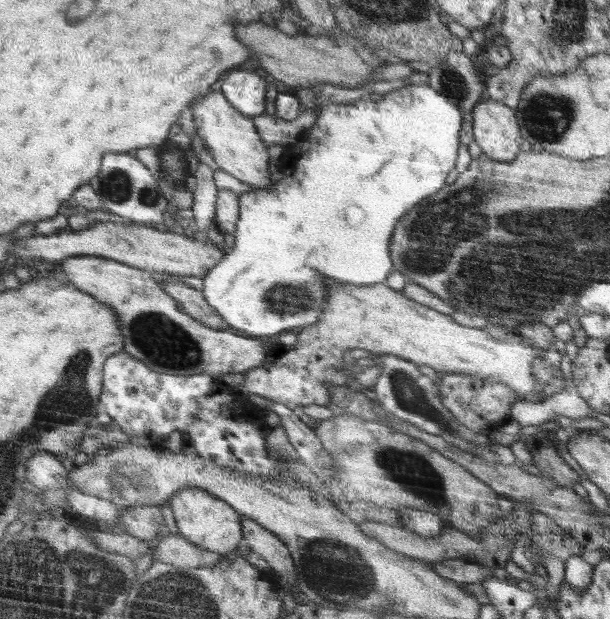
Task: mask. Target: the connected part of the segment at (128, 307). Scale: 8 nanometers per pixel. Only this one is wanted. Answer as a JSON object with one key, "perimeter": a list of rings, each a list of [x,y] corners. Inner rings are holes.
{"perimeter":[[[73,256],[62,262],[62,273],[68,278],[70,284],[80,290],[104,302],[117,314],[117,321],[120,322],[120,331],[124,335],[125,349],[127,354],[138,358],[138,361],[145,362],[150,369],[158,373],[200,375],[208,373],[218,378],[224,373],[244,373],[252,368],[257,368],[264,361],[266,347],[262,341],[252,337],[236,335],[234,331],[224,329],[213,329],[204,323],[190,317],[184,309],[179,307],[178,301],[170,297],[165,290],[154,280],[151,273],[144,270],[125,265],[124,263],[102,258],[101,256]]]}

